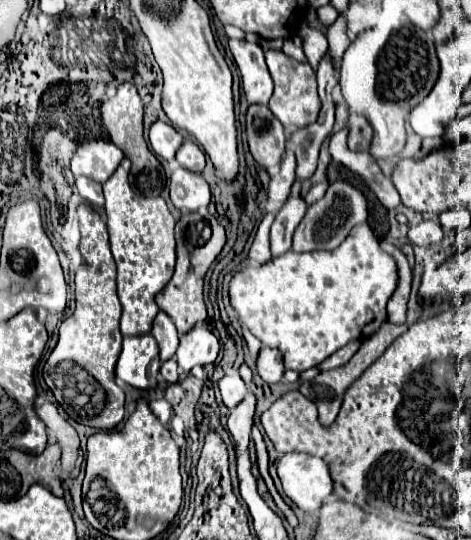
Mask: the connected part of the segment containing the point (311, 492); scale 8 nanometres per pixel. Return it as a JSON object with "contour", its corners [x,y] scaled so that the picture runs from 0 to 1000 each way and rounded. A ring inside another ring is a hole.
{"contour":[[[605,839],[588,857],[588,880],[601,894],[605,917],[648,950],[673,950],[686,924],[707,909],[707,891],[699,883],[694,857],[652,839]]]}

